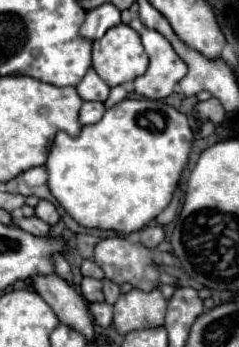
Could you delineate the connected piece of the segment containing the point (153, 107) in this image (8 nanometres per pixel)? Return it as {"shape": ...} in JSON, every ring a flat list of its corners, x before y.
{"shape":[[123,99,107,109,101,121,85,125,77,137,59,131,45,163,47,185,57,203,85,229,133,233,153,221,173,199,181,171,187,165,193,143,193,131,183,113,165,101]]}

